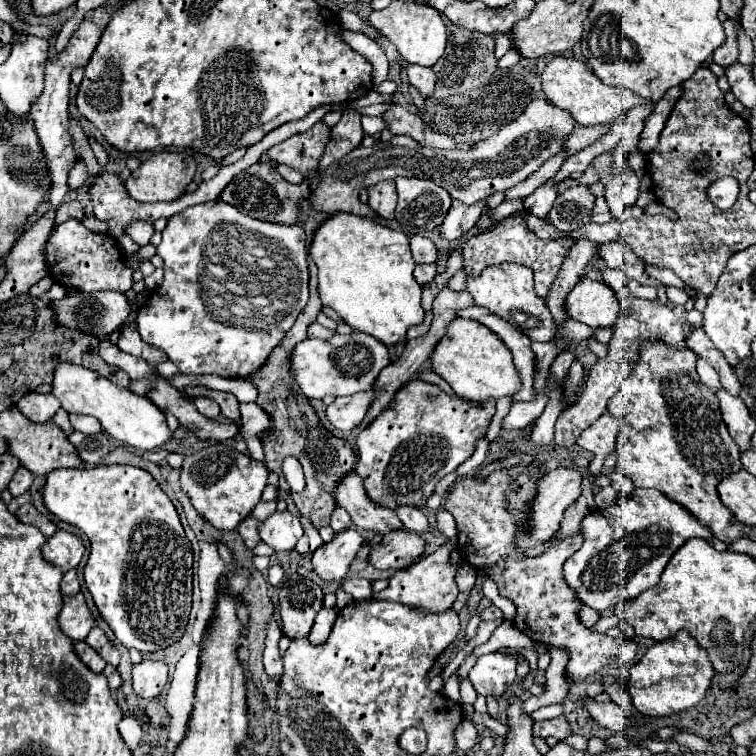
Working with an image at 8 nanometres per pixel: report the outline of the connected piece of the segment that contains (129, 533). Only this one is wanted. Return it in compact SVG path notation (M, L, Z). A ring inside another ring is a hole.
M99 464L93 468L53 470L47 474L43 486L43 502L53 516L73 524L89 538L91 554L83 570L85 584L115 638L125 648L137 648L143 654L175 644L183 636L189 620L193 554L191 542L179 522L179 514L155 478L137 466Z

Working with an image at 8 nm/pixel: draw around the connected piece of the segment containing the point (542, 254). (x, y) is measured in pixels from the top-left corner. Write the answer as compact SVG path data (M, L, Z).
M511 218L505 224L499 224L493 230L471 238L463 246L465 270L471 276L479 274L485 266L493 266L493 264L501 264L501 262L523 264L523 266L527 266L527 268L533 270L533 274L535 274L535 292L541 298L545 298L549 294L549 288L551 288L555 276L559 274L559 268L561 268L561 264L565 260L565 254L567 254L567 248L563 248L559 242L537 238L535 232L527 228L527 224L523 222L523 218Z

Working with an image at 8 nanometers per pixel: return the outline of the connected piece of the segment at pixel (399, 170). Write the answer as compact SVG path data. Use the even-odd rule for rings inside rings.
M535 98L517 120L505 124L495 136L477 142L469 152L425 148L417 144L411 136L391 136L389 140L381 140L371 148L359 146L357 150L343 156L337 164L331 164L325 172L309 174L307 182L311 194L299 204L301 216L297 218L297 222L303 224L309 216L317 212L357 212L375 220L377 214L373 214L367 204L359 202L359 184L377 184L381 180L397 176L417 176L433 180L439 186L451 186L451 198L465 202L467 192L467 206L475 204L493 194L493 190L505 192L507 188L531 176L539 166L543 166L545 160L561 150L561 144L565 142L565 136L569 136L573 126L575 122L569 112L555 108L545 98ZM473 178L481 178L481 182L473 182Z

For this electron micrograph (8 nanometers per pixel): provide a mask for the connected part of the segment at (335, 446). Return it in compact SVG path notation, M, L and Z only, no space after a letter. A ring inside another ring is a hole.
M309 260L309 274L311 274L311 282L309 282L311 298L309 298L309 304L301 310L301 314L297 316L293 328L285 334L281 344L273 348L273 352L269 354L267 362L263 364L263 368L255 374L253 384L259 388L259 396L257 396L255 402L273 420L271 428L269 428L269 434L263 438L267 468L273 470L281 478L279 480L279 488L285 490L293 498L293 502L299 508L299 512L303 516L307 516L313 522L315 528L323 528L323 526L329 524L329 516L331 516L333 508L337 506L335 498L333 498L337 480L341 480L341 476L345 476L345 472L351 472L355 468L353 466L355 464L355 452L351 450L351 446L345 440L329 436L325 432L325 428L319 424L319 418L317 418L315 410L309 406L309 400L303 396L303 392L295 384L293 374L289 370L291 350L295 348L297 342L307 338L307 326L317 318L317 314L321 312L321 306L323 306L321 298L319 298L319 292L317 292L317 268L315 268L313 260ZM285 456L295 456L301 462L301 466L303 466L307 484L305 484L305 490L301 494L291 492L287 480L283 478L281 462L283 462Z

